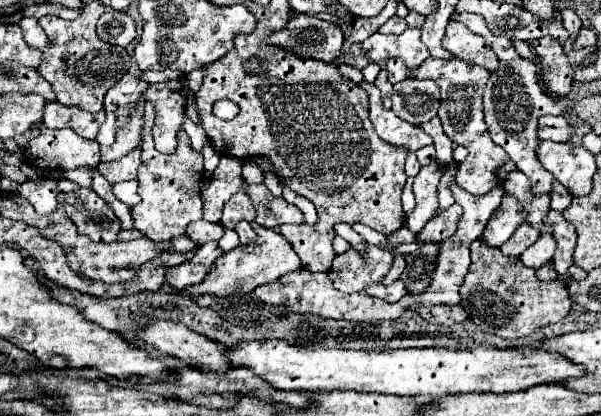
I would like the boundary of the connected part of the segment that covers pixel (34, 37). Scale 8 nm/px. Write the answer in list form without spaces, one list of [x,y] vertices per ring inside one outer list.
[[[24,17],[20,21],[20,27],[24,31],[24,41],[30,47],[36,47],[36,49],[42,51],[48,45],[48,37],[46,37],[46,33],[42,31],[42,27],[38,25],[38,21],[34,17]]]

